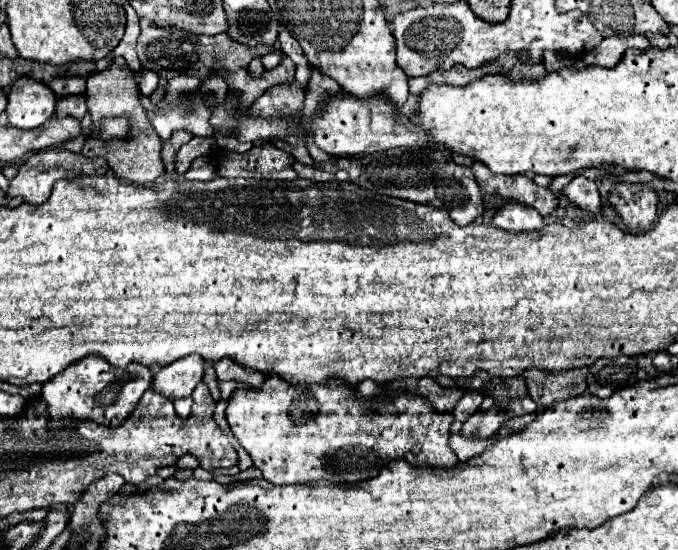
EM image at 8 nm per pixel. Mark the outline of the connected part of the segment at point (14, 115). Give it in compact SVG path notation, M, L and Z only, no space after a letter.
M20 76L12 84L6 106L10 126L22 130L38 128L40 124L44 124L54 116L54 110L56 110L56 94L46 84L30 76Z

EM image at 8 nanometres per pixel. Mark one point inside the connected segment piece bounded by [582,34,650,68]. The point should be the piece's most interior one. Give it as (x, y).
(608, 53)

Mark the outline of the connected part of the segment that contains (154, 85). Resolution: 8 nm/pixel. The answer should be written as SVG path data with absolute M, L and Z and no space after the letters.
M142 68L139 80L139 90L143 95L150 97L156 91L159 85L160 76L154 70Z

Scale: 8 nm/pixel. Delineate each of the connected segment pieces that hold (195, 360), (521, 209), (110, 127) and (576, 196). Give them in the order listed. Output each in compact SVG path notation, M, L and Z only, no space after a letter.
M184 356L154 374L152 388L166 398L184 398L190 396L192 390L202 382L204 376L204 358L200 356Z
M520 202L502 204L496 210L492 224L498 226L498 228L504 228L504 230L510 230L510 232L540 230L542 226L546 226L544 218L532 206L526 206L526 204L520 204Z
M104 118L100 128L100 138L110 140L110 138L126 138L130 134L130 122L126 118Z
M576 174L572 178L572 182L568 186L562 188L562 194L572 202L576 204L578 208L590 212L590 214L600 214L600 208L602 208L602 202L600 202L600 194L598 194L598 186L596 182Z

